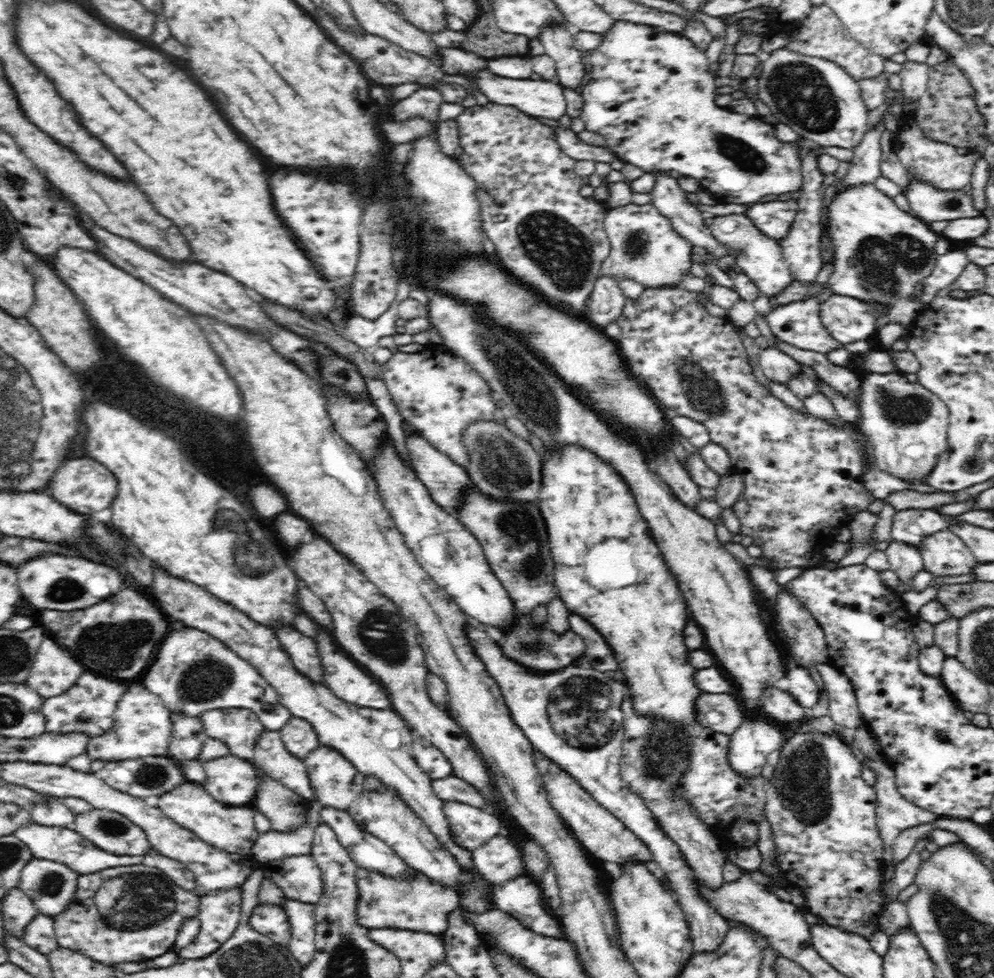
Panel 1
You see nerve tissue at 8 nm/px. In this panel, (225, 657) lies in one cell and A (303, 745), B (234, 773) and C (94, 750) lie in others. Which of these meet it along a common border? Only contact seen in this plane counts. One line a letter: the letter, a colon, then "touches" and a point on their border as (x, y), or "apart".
A: touches (284, 724)
B: apart
C: touches (156, 695)

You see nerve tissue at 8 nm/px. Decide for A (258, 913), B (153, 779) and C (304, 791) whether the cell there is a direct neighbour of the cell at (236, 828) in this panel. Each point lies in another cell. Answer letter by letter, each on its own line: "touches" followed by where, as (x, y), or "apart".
A: apart
B: touches (171, 789)
C: apart

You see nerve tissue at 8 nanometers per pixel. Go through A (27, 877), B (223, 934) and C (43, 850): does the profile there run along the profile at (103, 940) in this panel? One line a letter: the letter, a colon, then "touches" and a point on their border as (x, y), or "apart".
A: touches (71, 900)
B: touches (197, 907)
C: touches (120, 865)

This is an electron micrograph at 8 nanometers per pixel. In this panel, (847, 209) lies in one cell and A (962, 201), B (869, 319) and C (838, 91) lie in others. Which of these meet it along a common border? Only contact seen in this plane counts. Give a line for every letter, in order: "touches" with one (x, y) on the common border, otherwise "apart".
A: touches (918, 218)
B: touches (865, 301)
C: apart

